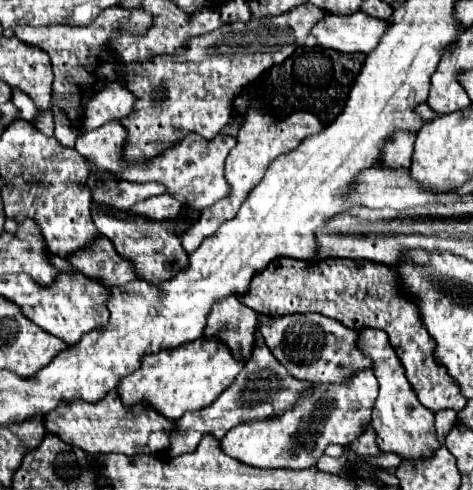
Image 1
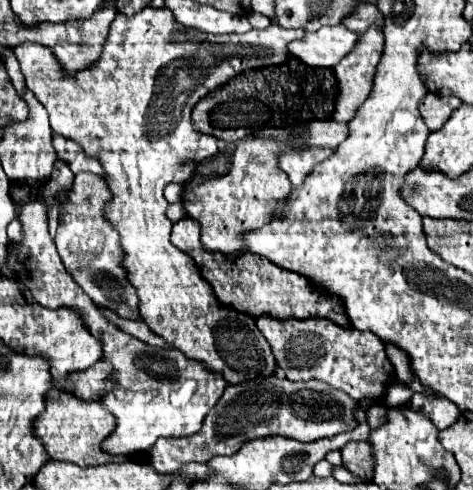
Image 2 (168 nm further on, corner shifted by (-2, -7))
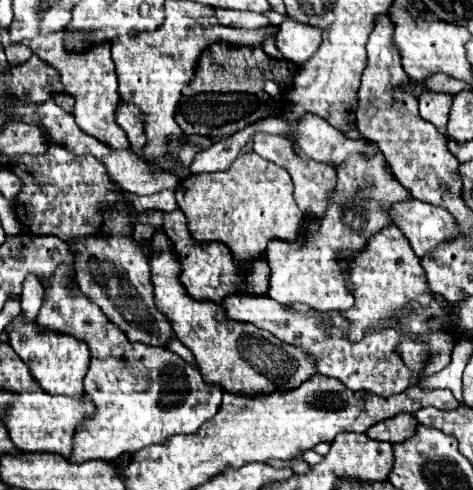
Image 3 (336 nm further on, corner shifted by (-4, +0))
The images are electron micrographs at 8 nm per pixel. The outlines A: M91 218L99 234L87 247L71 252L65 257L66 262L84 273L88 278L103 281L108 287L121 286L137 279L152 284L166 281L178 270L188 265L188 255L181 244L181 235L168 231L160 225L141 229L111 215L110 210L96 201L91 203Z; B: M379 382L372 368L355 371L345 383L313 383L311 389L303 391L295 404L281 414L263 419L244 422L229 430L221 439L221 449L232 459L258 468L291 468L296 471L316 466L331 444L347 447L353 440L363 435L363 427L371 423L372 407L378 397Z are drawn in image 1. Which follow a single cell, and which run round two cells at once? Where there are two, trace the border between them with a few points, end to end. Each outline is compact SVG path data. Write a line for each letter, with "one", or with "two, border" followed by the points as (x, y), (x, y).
A: two, border (99, 233), (103, 233), (113, 243), (115, 250), (120, 255), (132, 262), (138, 278)
B: one

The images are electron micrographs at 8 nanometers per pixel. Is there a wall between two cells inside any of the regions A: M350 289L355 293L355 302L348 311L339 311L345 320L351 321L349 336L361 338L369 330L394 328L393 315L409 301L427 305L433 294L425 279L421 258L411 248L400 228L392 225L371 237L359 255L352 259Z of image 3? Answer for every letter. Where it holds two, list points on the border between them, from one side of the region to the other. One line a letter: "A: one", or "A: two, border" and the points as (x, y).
A: one

